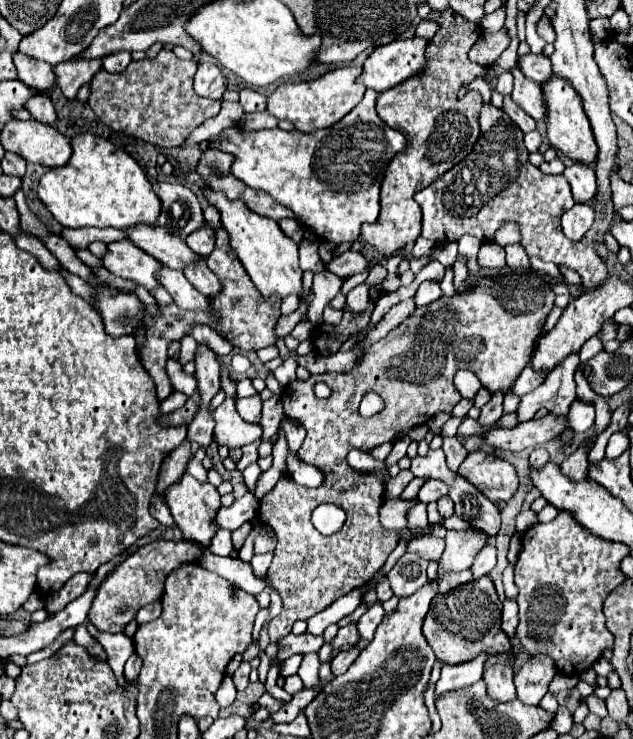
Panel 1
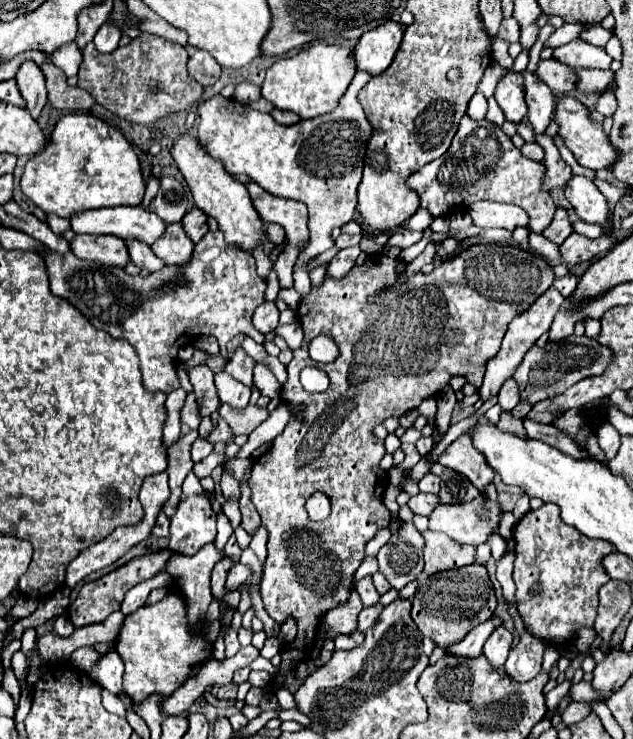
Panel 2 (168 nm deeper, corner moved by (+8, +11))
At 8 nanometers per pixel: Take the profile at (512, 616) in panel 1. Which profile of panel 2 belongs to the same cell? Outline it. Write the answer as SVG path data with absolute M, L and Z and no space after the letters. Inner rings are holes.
M500 626L486 640L486 644L484 644L484 656L490 660L492 666L500 668L500 666L504 666L504 662L508 658L510 644L512 644L512 634L504 626Z

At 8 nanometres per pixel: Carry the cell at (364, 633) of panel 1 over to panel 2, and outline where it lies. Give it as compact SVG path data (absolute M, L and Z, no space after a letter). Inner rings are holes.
M364 576L362 580L358 580L358 582L356 582L356 590L358 590L364 606L374 606L374 604L378 604L380 594L376 592L376 588L374 588L374 584L372 584L372 576Z

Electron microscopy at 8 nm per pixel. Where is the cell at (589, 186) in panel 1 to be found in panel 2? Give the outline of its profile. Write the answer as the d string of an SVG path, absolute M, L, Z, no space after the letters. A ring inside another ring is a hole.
M574 176L564 192L576 216L582 222L598 224L604 230L604 234L612 234L612 218L610 218L608 202L604 194L600 194L600 190L592 184L590 178Z

